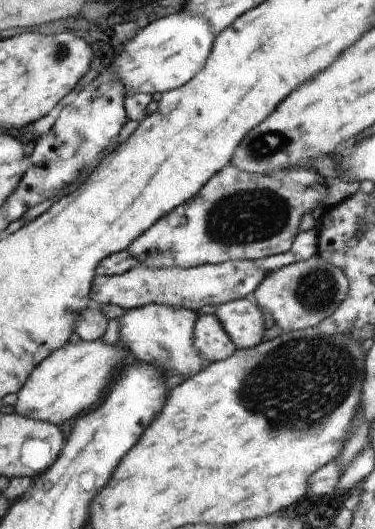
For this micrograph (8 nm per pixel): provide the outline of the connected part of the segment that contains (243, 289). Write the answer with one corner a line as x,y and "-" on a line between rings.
229,260
222,264
203,264
195,267
147,268
137,265
121,275
94,276
91,299
99,304
114,304
130,310
147,304
168,305
177,309
199,311
204,306
248,298
265,280
265,270
255,261

